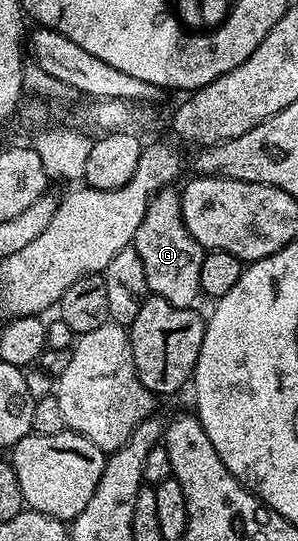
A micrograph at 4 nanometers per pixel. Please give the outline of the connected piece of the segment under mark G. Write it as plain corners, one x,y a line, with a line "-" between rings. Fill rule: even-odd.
167,186
151,195
132,247
140,254
140,262
144,262
146,286
153,295
181,308
191,307
195,303
193,300
199,299
200,262
204,249
192,234
188,234
182,217
182,198
173,187

